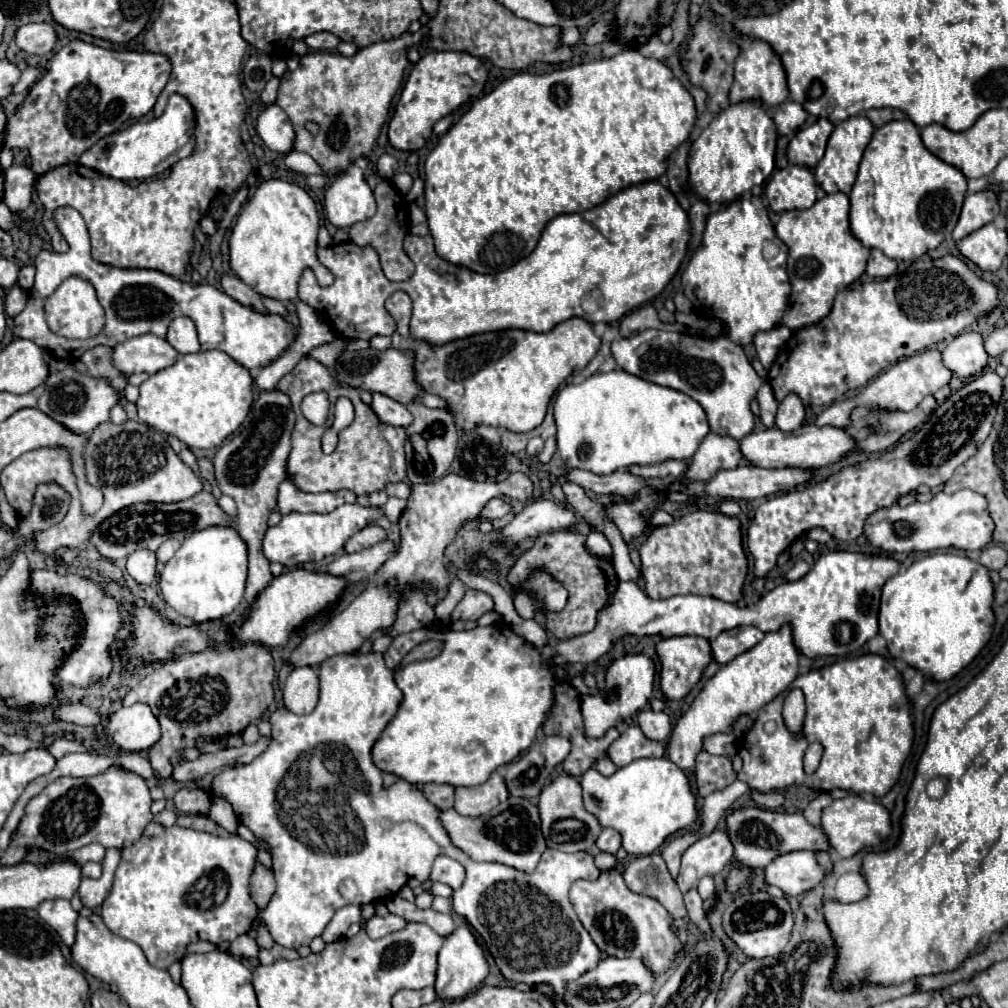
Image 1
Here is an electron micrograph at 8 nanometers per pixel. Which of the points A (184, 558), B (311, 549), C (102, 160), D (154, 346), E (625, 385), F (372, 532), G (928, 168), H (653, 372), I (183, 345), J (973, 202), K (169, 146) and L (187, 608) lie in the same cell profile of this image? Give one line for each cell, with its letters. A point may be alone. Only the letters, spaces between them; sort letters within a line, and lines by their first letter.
A L
B
C K
D
E
F
G
H
I
J

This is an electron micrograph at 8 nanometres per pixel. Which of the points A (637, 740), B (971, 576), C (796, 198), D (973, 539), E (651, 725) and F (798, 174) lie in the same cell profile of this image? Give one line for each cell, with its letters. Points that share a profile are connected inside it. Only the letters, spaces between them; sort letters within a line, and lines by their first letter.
A
B
C F
D
E

